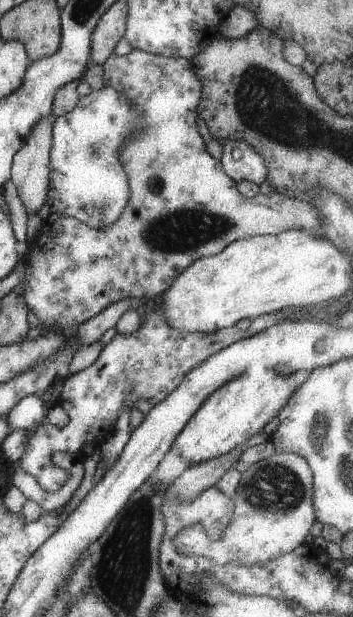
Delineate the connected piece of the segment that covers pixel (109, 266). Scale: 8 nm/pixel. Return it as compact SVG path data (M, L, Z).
M132 49L122 56L113 52L101 66L104 85L124 92L134 106L144 112L148 128L142 134L134 134L132 140L120 150L120 162L124 164L124 172L128 176L130 198L117 221L104 228L91 228L50 212L41 222L36 237L29 243L22 282L23 298L30 314L34 314L34 321L42 322L42 330L74 330L114 302L126 298L150 300L162 295L192 262L220 253L224 246L242 238L274 235L292 228L310 230L312 234L325 238L322 219L312 202L292 199L274 191L243 198L237 192L236 183L223 171L222 164L206 152L196 130L196 102L203 94L203 84L195 73L193 60Z

